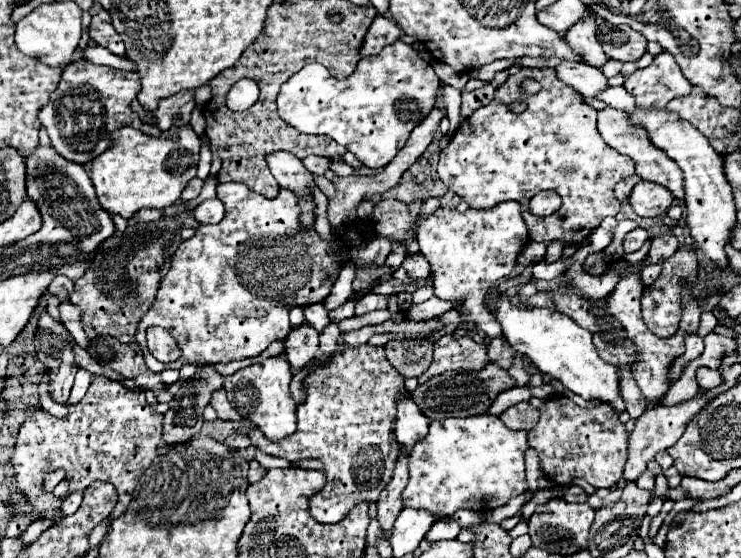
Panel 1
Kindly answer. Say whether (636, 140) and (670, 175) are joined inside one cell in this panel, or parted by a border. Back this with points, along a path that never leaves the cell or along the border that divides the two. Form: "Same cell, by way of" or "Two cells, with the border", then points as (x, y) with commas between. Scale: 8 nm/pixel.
Same cell, by way of (672, 172)

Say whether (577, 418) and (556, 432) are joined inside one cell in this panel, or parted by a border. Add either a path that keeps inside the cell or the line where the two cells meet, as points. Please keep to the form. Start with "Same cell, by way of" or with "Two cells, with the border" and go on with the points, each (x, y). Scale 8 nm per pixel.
Same cell, by way of (567, 425)

